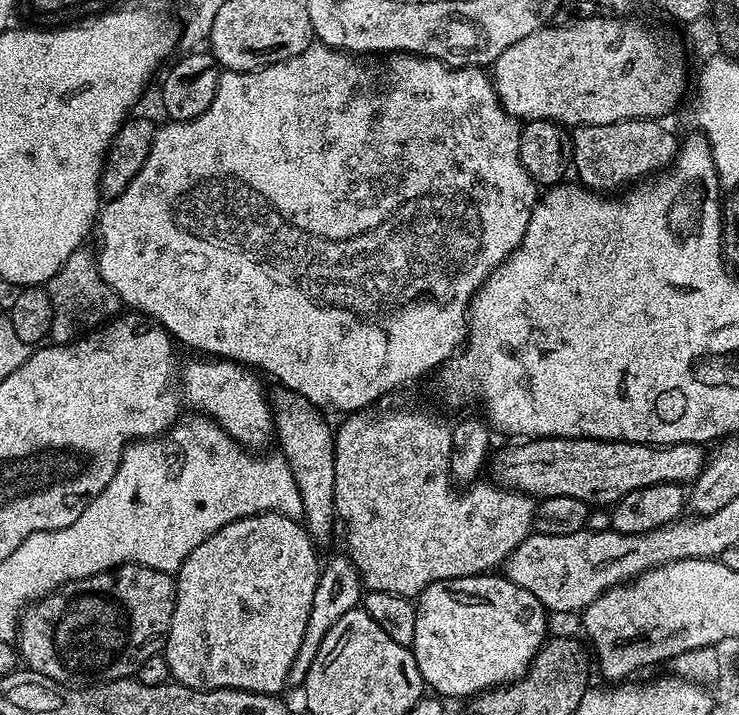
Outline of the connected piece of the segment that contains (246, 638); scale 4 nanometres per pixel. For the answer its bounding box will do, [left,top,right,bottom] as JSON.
[162,512,322,694]

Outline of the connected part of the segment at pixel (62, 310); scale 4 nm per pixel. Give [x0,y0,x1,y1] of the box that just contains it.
[46,248,121,344]

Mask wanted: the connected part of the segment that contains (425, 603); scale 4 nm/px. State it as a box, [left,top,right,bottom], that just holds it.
[411,574,549,698]

